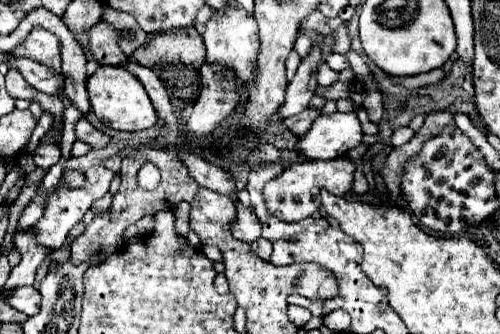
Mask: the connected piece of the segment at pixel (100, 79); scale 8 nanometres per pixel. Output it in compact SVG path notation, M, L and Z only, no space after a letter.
M102 65L88 79L86 87L88 87L92 111L96 113L96 117L104 125L108 125L112 129L118 129L118 131L142 131L142 129L150 129L152 125L156 125L158 115L156 115L156 111L152 107L152 101L150 101L146 89L122 65L116 65L116 67Z

